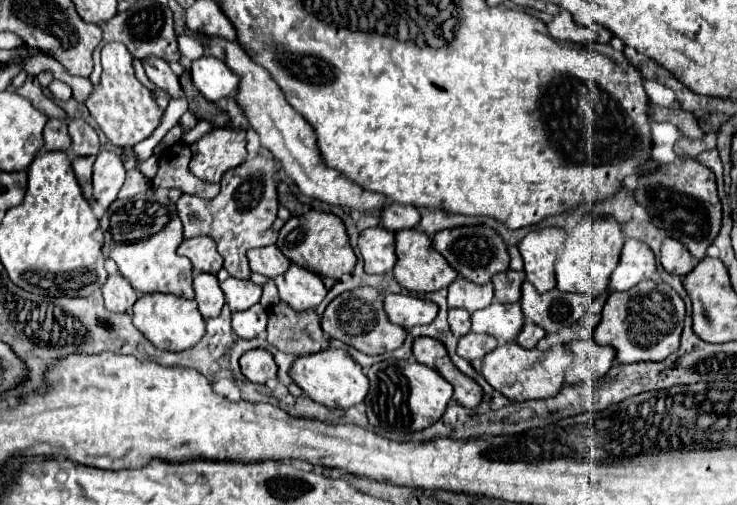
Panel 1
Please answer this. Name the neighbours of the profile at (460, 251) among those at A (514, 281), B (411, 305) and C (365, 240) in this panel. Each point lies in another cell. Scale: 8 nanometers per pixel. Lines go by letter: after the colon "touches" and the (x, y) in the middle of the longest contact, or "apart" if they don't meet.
A: touches (499, 272)
B: apart
C: apart

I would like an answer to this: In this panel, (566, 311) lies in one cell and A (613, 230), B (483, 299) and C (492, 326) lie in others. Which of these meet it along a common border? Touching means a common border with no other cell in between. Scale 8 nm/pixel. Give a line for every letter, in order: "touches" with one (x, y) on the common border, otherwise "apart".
A: touches (573, 291)
B: apart
C: touches (521, 310)

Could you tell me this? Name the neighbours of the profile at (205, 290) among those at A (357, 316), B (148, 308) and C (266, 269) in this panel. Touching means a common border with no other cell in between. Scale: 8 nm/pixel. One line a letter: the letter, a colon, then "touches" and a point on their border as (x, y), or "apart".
A: apart
B: touches (198, 309)
C: apart

